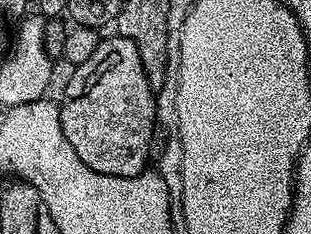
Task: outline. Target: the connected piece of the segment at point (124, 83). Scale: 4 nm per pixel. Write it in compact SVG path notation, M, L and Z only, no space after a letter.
M116 34L102 38L95 54L77 65L59 107L67 142L91 170L104 176L137 176L150 167L153 128L158 127L157 101L143 74L138 44L131 38Z

